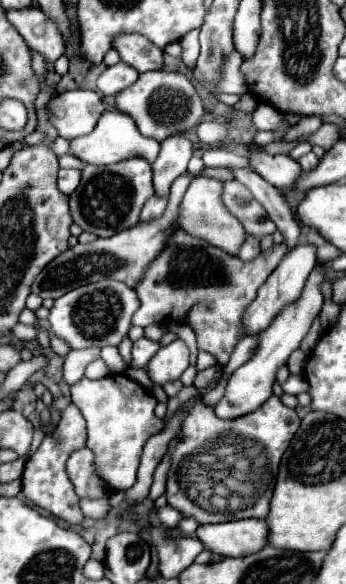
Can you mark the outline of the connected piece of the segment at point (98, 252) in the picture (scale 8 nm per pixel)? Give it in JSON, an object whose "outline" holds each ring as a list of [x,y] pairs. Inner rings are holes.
{"outline":[[[186,175],[178,177],[172,183],[170,203],[168,203],[166,211],[162,213],[162,217],[152,219],[152,221],[140,221],[134,227],[124,229],[118,235],[112,235],[106,239],[98,237],[92,243],[86,243],[86,245],[76,243],[74,247],[68,247],[64,253],[60,253],[56,259],[52,259],[44,267],[44,271],[38,275],[38,279],[32,285],[32,293],[40,295],[42,299],[46,299],[46,297],[58,299],[66,291],[72,291],[74,287],[80,287],[86,283],[94,283],[98,279],[116,279],[134,289],[142,281],[150,263],[162,253],[162,249],[166,249],[168,239],[172,237],[174,229],[178,227],[178,211],[180,211],[184,191],[188,189],[188,183],[190,183],[190,179]]]}

